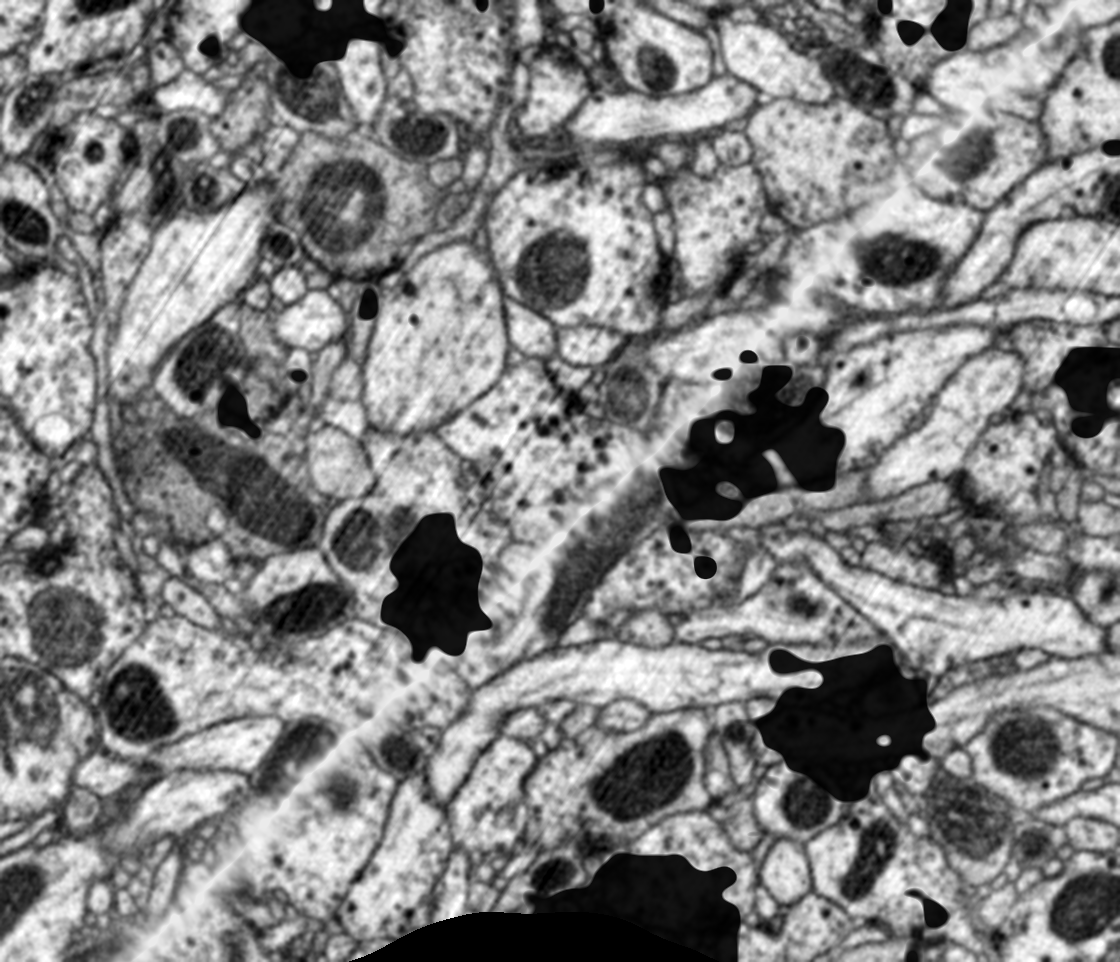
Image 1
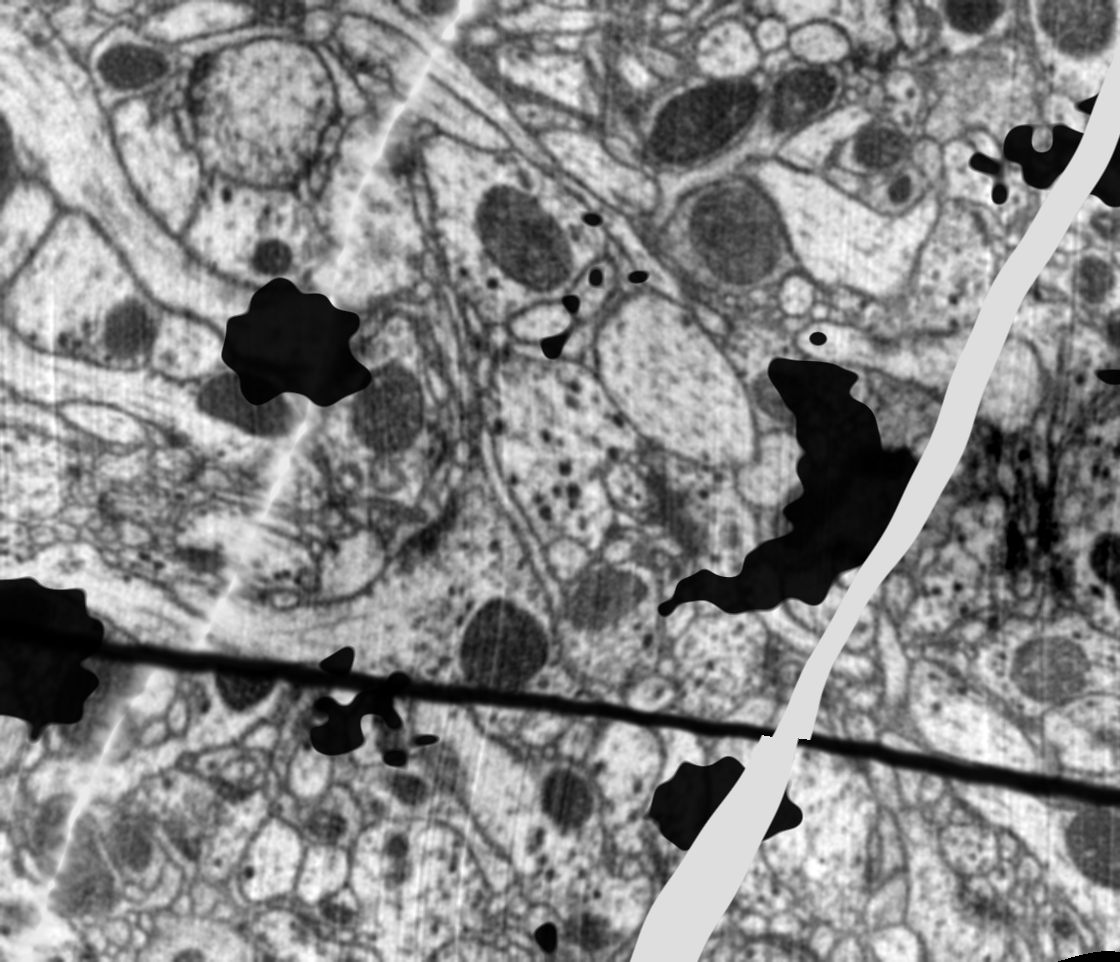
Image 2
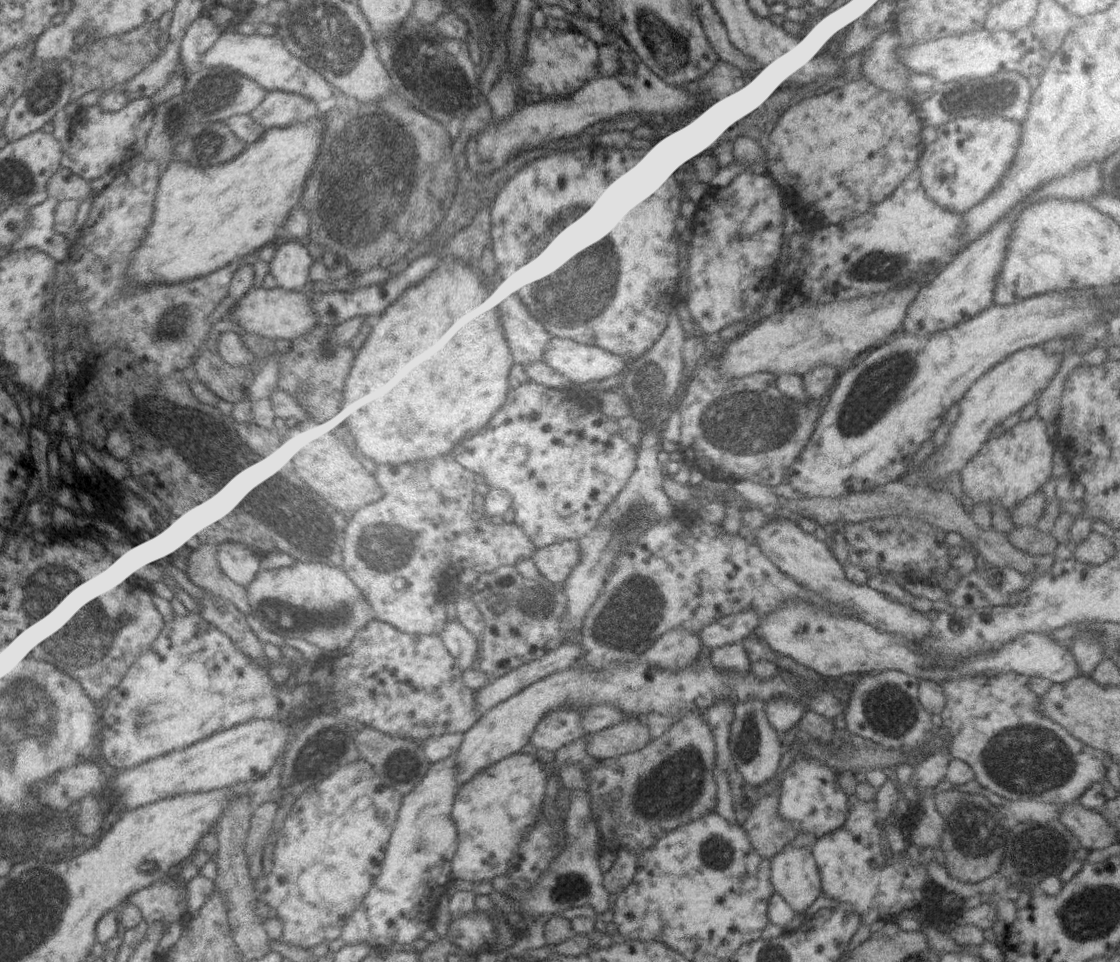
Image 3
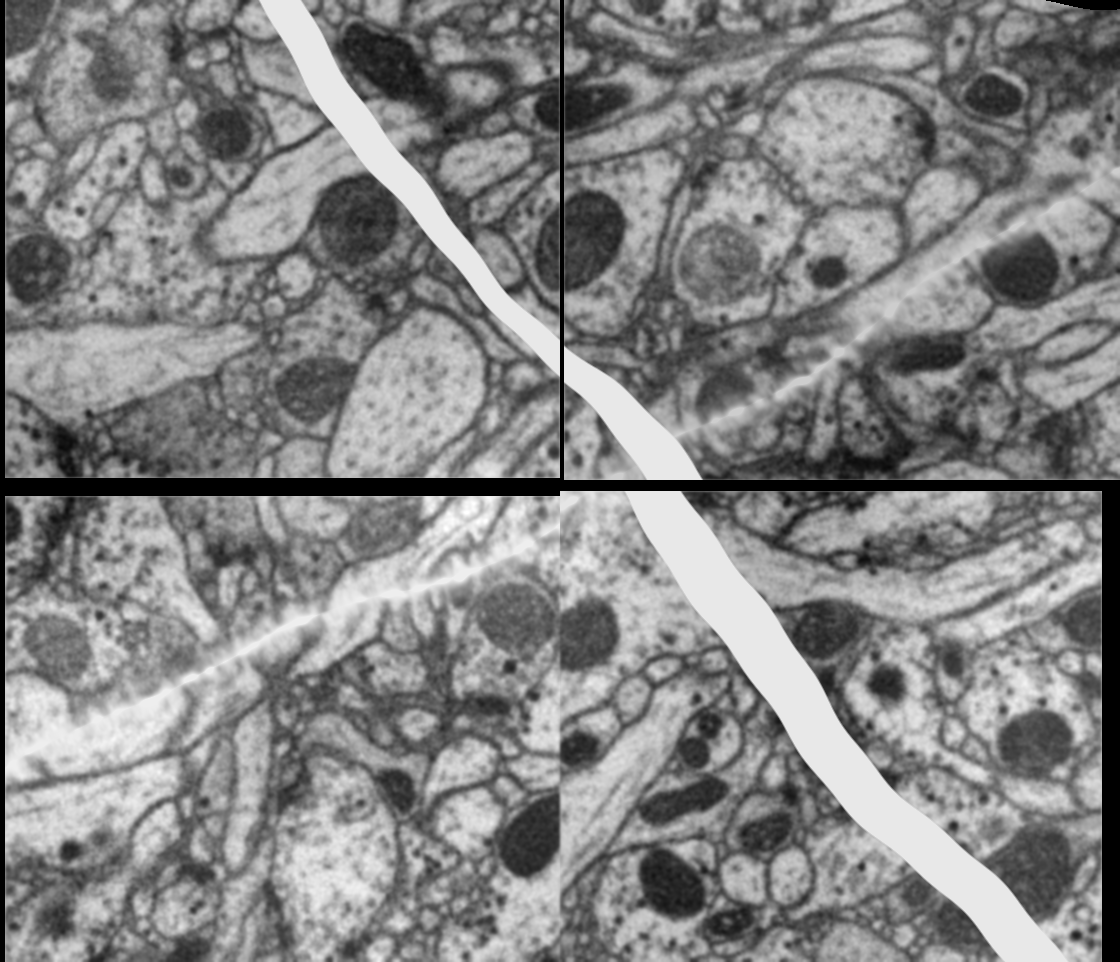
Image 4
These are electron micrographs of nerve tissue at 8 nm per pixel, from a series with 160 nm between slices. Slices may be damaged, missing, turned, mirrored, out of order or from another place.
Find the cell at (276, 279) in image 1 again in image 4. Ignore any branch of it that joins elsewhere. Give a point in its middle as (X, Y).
(297, 275)

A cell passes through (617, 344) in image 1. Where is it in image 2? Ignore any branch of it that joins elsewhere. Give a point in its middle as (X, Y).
(542, 325)

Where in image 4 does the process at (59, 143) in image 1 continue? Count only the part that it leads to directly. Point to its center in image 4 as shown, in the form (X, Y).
(123, 147)

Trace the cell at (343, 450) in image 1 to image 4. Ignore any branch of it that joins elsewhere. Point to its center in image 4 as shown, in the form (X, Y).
(301, 464)

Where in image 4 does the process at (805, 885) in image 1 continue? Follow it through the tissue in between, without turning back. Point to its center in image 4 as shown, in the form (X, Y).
(743, 879)

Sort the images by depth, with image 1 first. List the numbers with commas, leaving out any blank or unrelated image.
1, 3, 2, 4

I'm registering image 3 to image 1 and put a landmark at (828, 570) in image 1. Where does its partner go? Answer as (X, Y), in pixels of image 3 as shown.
(831, 586)

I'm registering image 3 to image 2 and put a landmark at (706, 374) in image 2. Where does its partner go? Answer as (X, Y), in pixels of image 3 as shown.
(384, 374)

